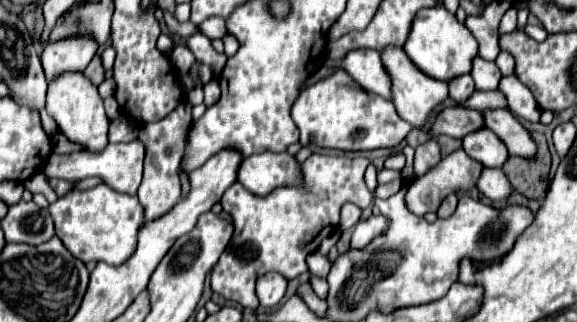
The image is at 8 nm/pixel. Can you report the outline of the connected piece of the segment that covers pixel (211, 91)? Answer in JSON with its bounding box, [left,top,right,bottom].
[203,79,221,107]

